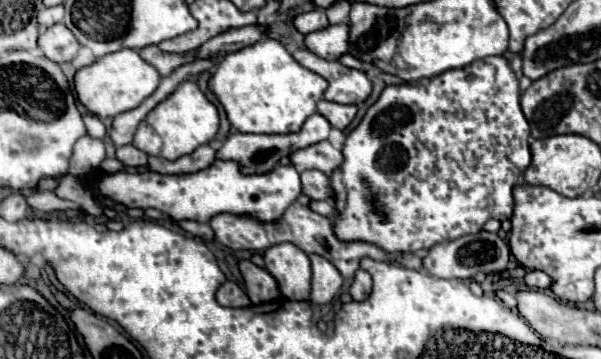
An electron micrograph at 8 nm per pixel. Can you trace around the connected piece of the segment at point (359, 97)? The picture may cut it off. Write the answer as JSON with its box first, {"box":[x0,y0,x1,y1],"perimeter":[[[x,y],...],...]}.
{"box":[294,48,372,104],"perimeter":[[[300,48],[294,52],[294,58],[304,68],[320,74],[324,80],[328,80],[328,88],[324,92],[324,98],[336,104],[360,104],[364,102],[370,92],[372,84],[368,76],[360,70],[352,70],[342,66],[340,62],[330,62],[324,58],[318,58],[306,48]]]}

